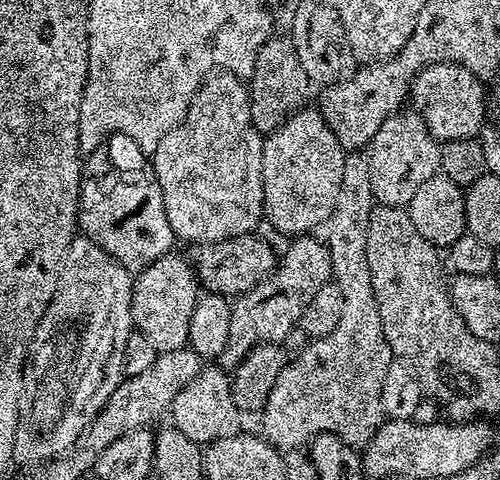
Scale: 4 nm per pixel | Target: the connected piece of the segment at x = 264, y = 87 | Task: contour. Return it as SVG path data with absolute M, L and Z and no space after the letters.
M277 34L257 52L255 70L248 77L247 83L255 126L263 134L268 134L283 126L283 122L287 122L310 103L309 95L313 92L315 80L303 66L298 45L292 39L284 40Z

